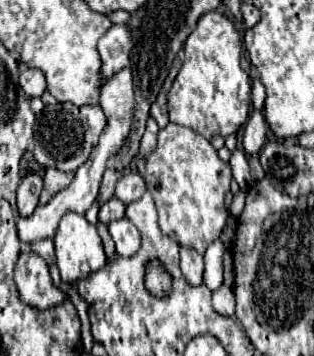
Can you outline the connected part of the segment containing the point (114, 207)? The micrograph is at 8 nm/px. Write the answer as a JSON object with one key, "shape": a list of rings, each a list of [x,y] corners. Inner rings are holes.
{"shape":[[[111,197],[99,211],[99,219],[103,223],[111,223],[115,219],[123,219],[125,217],[125,203],[121,203],[117,197]]]}

